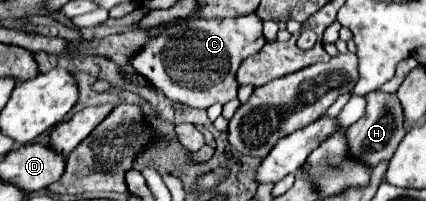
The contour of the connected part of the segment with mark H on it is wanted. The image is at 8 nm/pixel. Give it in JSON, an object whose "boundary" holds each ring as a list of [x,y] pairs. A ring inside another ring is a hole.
{"boundary":[[[374,90],[374,92],[368,92],[364,98],[368,102],[366,114],[354,126],[350,126],[350,132],[346,134],[346,138],[348,138],[350,150],[354,152],[354,156],[358,156],[360,160],[366,160],[366,164],[370,166],[378,166],[380,162],[388,162],[392,158],[396,146],[406,134],[404,112],[402,112],[402,104],[396,94]]]}

